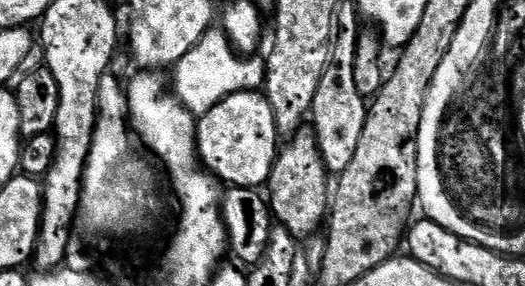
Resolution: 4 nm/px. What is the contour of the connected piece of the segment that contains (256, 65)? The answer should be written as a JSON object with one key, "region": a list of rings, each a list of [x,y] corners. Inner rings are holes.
{"region":[[[213,26],[194,47],[174,66],[172,76],[174,95],[193,116],[199,118],[207,114],[218,102],[230,94],[254,92],[264,87],[265,61],[259,55],[241,54],[232,46],[228,35],[219,27]]]}

